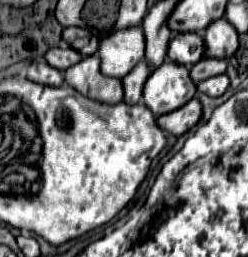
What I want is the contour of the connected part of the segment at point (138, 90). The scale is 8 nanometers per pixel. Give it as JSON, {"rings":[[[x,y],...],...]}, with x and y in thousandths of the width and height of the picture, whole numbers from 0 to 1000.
{"rings":[[[577,230],[528,268],[528,284],[512,300],[496,300],[496,346],[504,346],[504,385],[496,393],[504,401],[552,401],[569,385],[577,331],[585,331],[593,300],[609,292],[609,276],[617,276],[609,253]]]}

